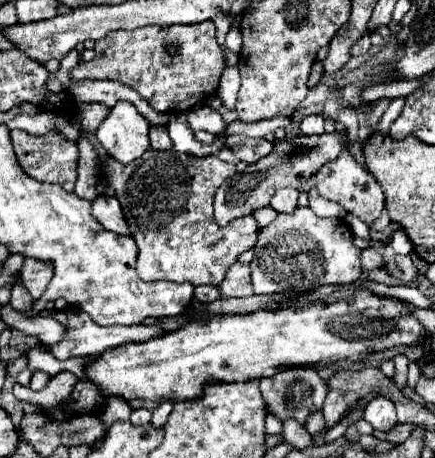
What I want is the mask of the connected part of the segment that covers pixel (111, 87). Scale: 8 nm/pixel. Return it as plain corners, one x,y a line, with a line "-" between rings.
84,79
84,81
76,81
70,85
68,95
76,101
76,103
84,103
84,101
98,101
104,103
106,107
112,107
118,99
126,99
130,103
136,105
136,109
148,119
150,125
168,125
168,115
152,111
150,105
130,87
122,85
122,83
114,83
114,81
94,81
94,79

